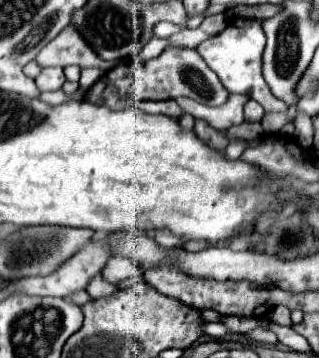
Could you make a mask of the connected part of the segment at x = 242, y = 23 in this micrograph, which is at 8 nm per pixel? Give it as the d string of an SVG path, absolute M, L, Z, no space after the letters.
M233 19L227 23L227 27L217 33L215 37L205 39L197 51L205 59L211 71L217 73L219 81L225 85L229 93L239 93L255 99L263 105L265 111L285 111L287 105L283 101L277 101L265 79L263 79L263 49L265 49L265 31L261 27L263 19Z

